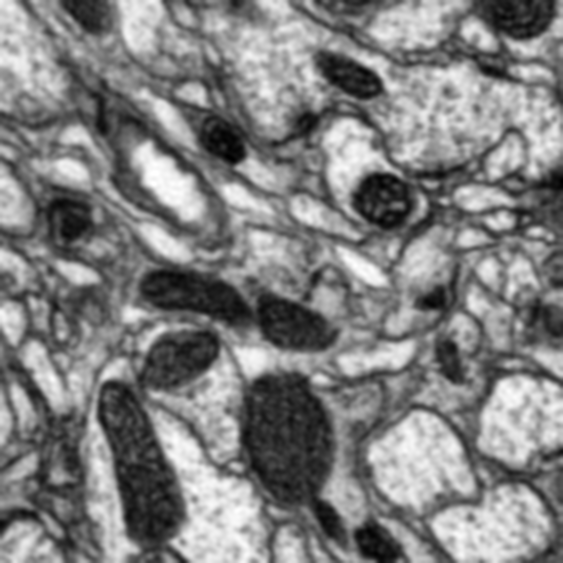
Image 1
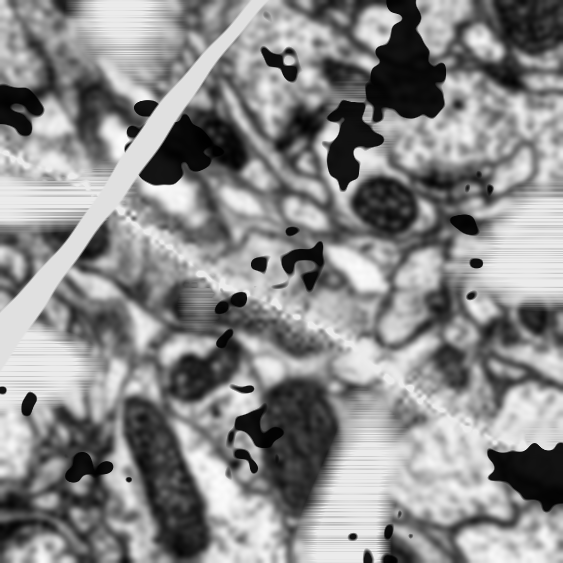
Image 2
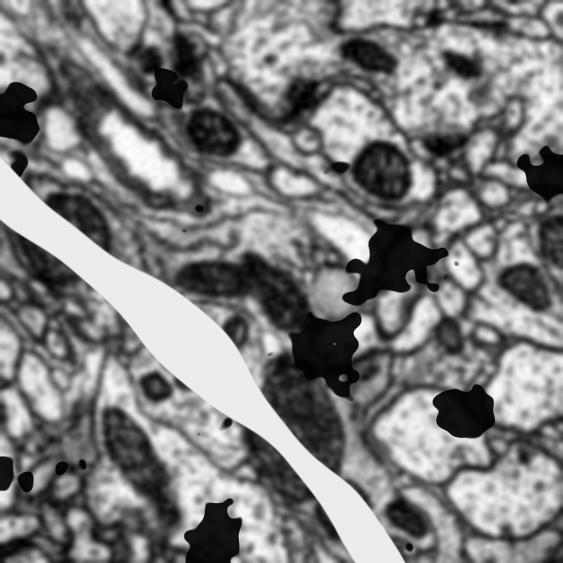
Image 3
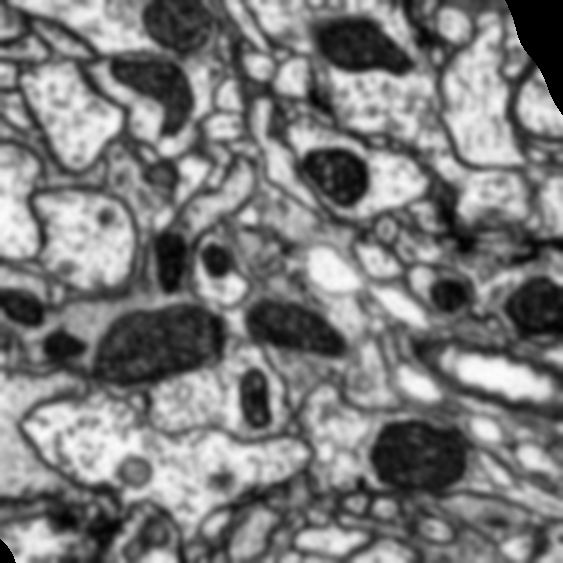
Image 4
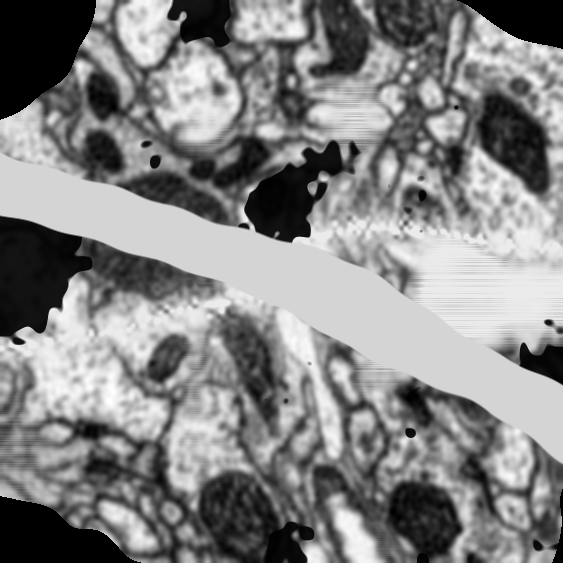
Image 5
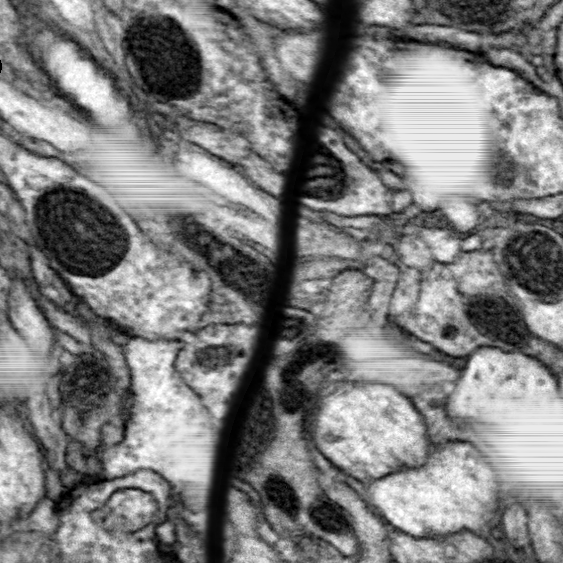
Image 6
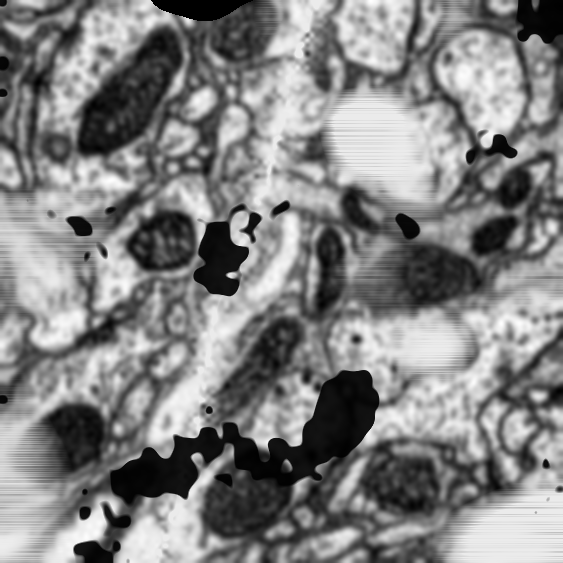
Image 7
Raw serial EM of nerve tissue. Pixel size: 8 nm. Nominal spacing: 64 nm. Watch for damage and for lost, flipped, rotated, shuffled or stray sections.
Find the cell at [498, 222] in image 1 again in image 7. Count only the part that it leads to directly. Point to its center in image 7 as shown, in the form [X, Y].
[201, 102]

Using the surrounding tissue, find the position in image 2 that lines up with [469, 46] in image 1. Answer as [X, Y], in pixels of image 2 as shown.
[481, 57]

